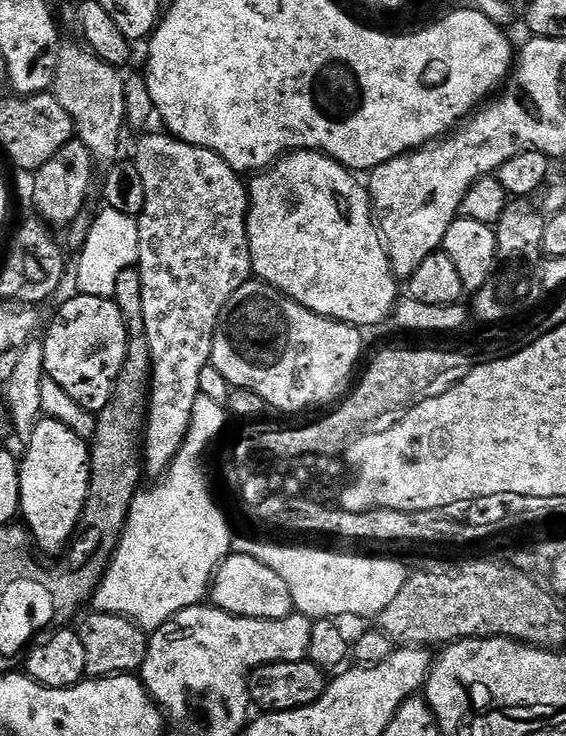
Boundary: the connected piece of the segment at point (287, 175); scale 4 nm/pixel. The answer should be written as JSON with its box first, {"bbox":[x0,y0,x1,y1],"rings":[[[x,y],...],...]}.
{"bbox":[247,150,398,330],"rings":[[[297,150],[280,157],[270,168],[263,169],[247,181],[248,189],[248,245],[252,255],[252,271],[255,279],[264,280],[270,286],[274,286],[282,295],[290,297],[294,302],[306,306],[319,316],[325,316],[331,320],[340,320],[343,324],[351,324],[361,330],[367,330],[371,324],[380,324],[384,319],[393,315],[398,299],[396,284],[398,278],[392,272],[388,251],[384,248],[384,242],[380,238],[380,229],[372,214],[372,197],[369,196],[367,187],[356,180],[349,169],[339,164],[330,156],[325,156],[319,150]]]}

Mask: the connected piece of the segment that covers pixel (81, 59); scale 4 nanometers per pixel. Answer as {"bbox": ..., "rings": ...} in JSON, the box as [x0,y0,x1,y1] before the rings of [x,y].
{"bbox":[51,42,128,166],"rings":[[[66,42],[61,45],[58,66],[55,67],[55,81],[51,87],[52,93],[71,115],[77,139],[90,150],[97,165],[111,166],[117,163],[121,155],[120,135],[124,132],[124,120],[126,121],[128,116],[124,82],[125,77],[121,69],[98,58],[85,45],[78,42]]]}

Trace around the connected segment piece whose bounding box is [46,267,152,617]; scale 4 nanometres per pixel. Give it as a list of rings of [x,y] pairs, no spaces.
[[[137,267],[127,268],[118,274],[112,299],[122,310],[127,324],[127,356],[110,402],[96,416],[97,430],[90,439],[92,481],[88,484],[88,503],[84,505],[76,534],[66,549],[68,568],[60,564],[46,576],[47,586],[61,617],[74,615],[80,604],[88,604],[93,599],[119,546],[131,500],[142,484],[142,441],[144,426],[148,422],[152,359],[145,316],[142,314],[141,276]]]

